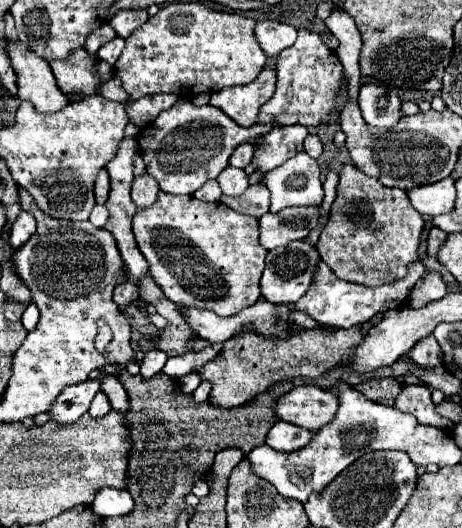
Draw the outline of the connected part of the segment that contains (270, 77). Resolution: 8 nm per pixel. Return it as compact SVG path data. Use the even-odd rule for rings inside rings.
M264 68L258 78L246 86L230 86L212 94L210 104L228 114L236 124L249 128L256 122L260 106L266 104L276 86L276 70Z

